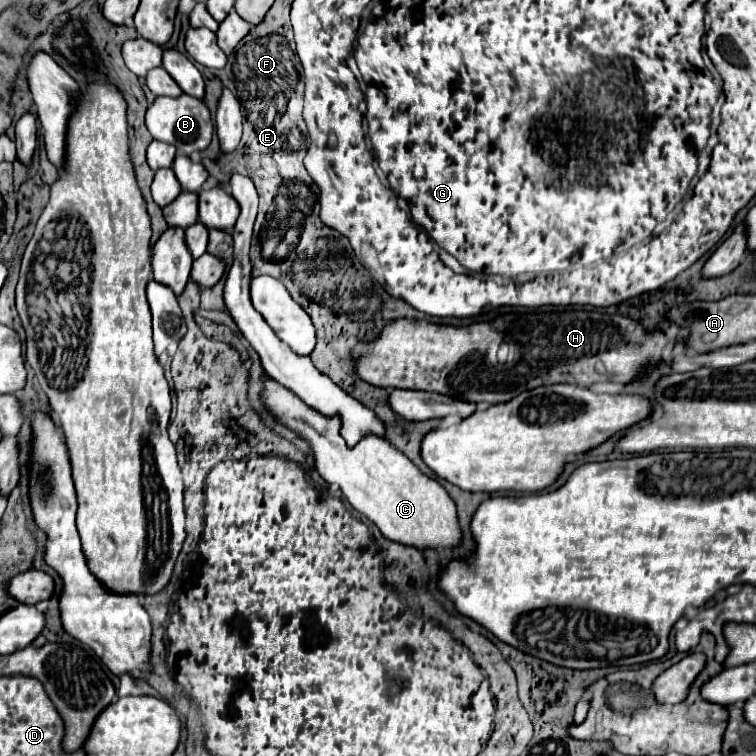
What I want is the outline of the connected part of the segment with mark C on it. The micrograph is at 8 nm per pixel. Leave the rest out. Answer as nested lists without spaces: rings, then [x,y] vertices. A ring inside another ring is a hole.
[[[273,378],[265,380],[265,402],[279,422],[293,428],[311,444],[317,472],[329,484],[337,484],[349,504],[357,512],[365,514],[387,540],[417,550],[449,550],[461,544],[463,534],[457,520],[457,506],[451,496],[437,480],[425,476],[387,440],[369,436],[355,448],[349,448],[339,434],[341,422],[337,418],[325,418],[319,412],[313,412]]]

